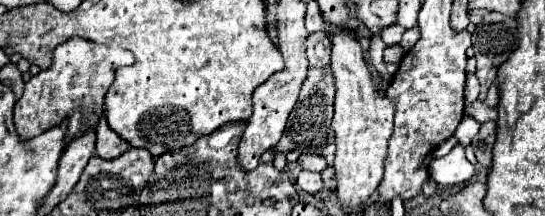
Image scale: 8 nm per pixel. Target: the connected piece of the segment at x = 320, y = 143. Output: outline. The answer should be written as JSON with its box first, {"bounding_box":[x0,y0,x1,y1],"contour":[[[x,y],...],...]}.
{"bounding_box":[277,33,335,167],"contour":[[[311,33],[305,41],[307,45],[307,57],[309,57],[309,75],[301,87],[299,101],[295,103],[295,109],[289,117],[289,127],[285,129],[285,135],[277,143],[277,153],[287,151],[299,151],[299,153],[315,153],[323,155],[327,165],[333,167],[335,157],[335,135],[331,129],[333,119],[333,97],[335,97],[335,83],[331,75],[331,43],[327,39],[327,33]]]}

